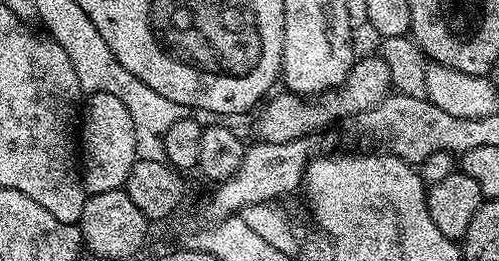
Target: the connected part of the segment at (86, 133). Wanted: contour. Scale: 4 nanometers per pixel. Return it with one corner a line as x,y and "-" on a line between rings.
109,92
90,95
81,110
81,177
84,191
92,195
124,189
127,177
137,159
136,148
133,116
129,116
129,108
125,108
125,104
121,104
121,100
117,100
117,96

